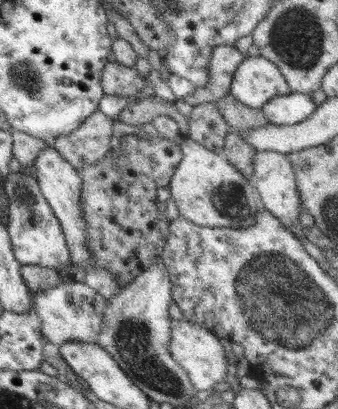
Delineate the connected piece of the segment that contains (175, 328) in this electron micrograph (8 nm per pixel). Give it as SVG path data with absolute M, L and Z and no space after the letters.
M173 319L171 320L169 334L170 345L168 345L168 350L170 350L170 356L180 364L182 370L186 370L189 382L196 393L225 387L224 380L228 374L228 359L217 336L196 324Z

